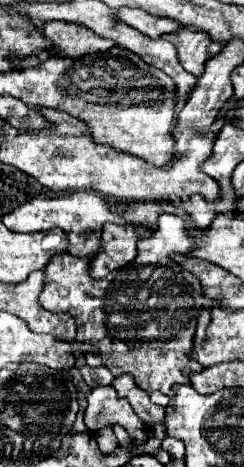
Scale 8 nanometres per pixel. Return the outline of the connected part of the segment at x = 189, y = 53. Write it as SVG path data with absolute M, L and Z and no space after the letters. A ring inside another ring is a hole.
M178 29L162 37L176 47L182 67L196 77L204 73L204 63L222 51L218 41L210 41L206 33L194 33L194 29Z

